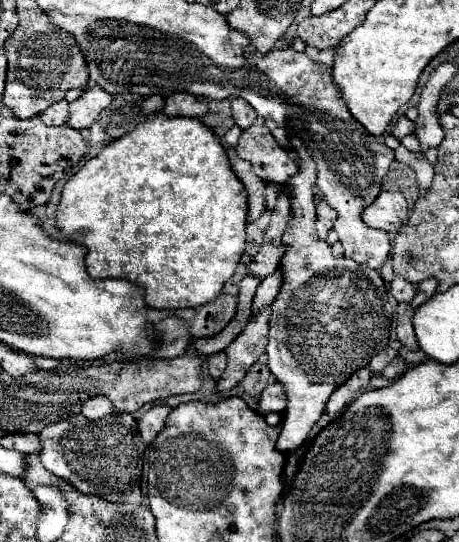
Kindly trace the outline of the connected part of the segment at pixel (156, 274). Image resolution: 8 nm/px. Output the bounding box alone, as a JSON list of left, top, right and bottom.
[57,113,247,309]

